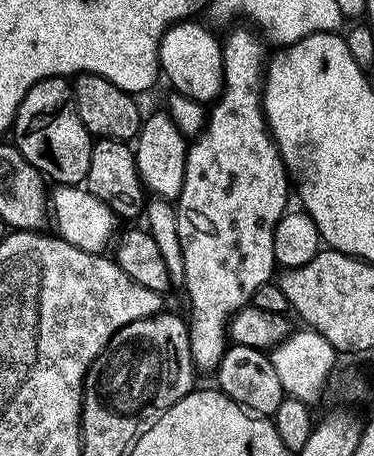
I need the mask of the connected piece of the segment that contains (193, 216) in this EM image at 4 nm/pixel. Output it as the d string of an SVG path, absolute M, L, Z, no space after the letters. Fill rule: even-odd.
M235 28L227 37L222 37L223 92L210 105L206 126L188 147L185 182L174 205L177 235L184 255L185 292L191 299L191 361L200 373L214 373L218 369L223 352L229 346L231 317L251 304L257 286L276 275L273 232L278 220L289 208L287 167L283 164L271 131L267 129L267 119L263 113L263 77L269 59L268 45L258 31L247 28Z

